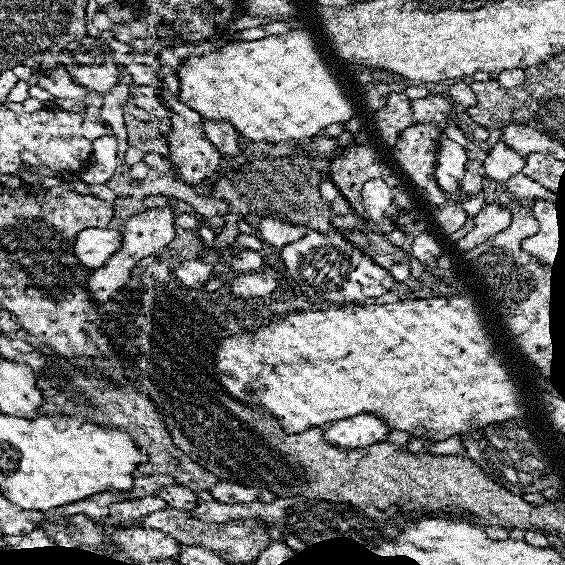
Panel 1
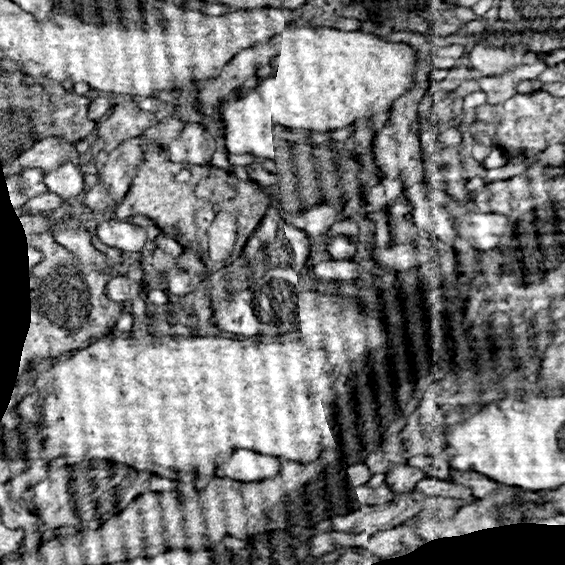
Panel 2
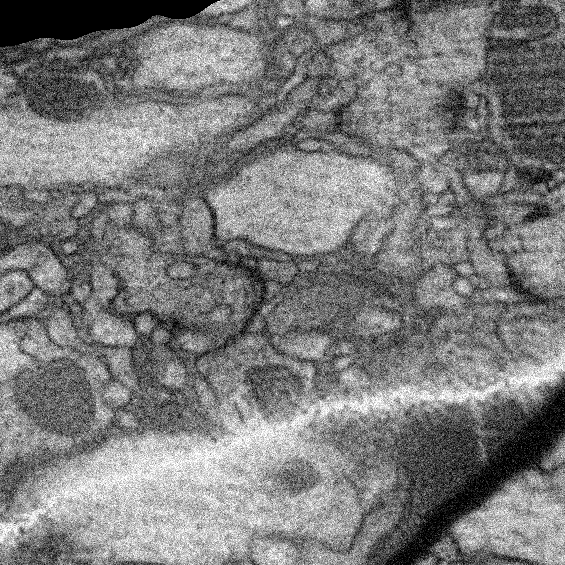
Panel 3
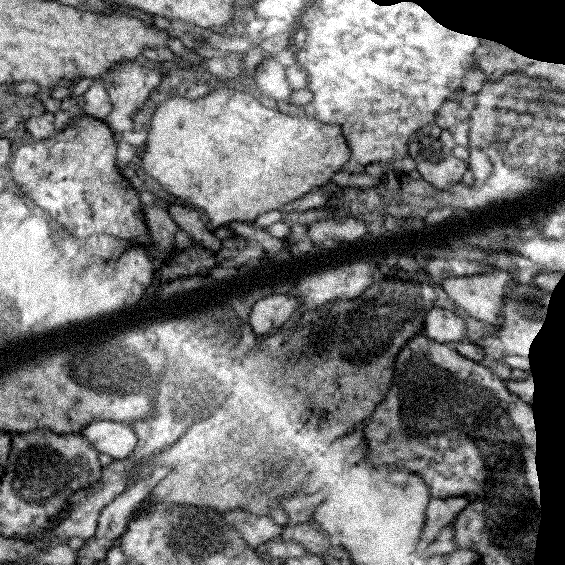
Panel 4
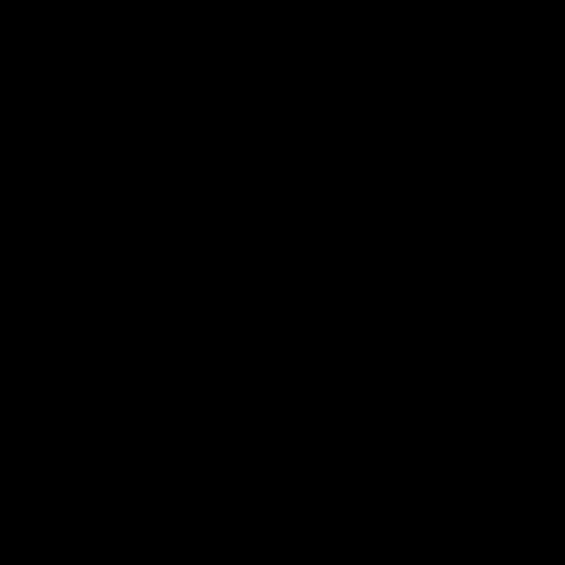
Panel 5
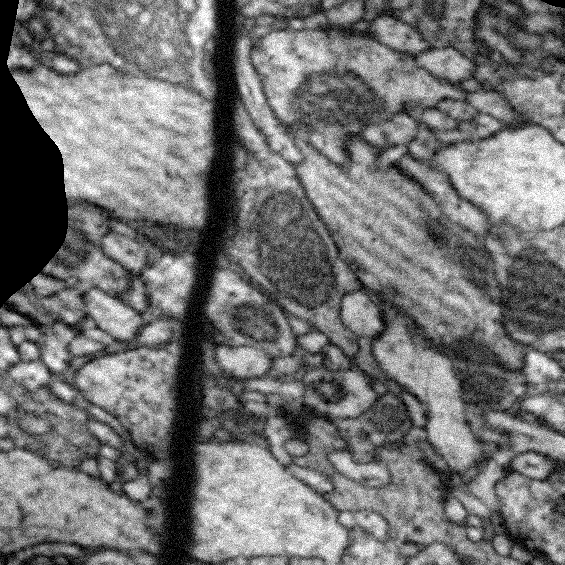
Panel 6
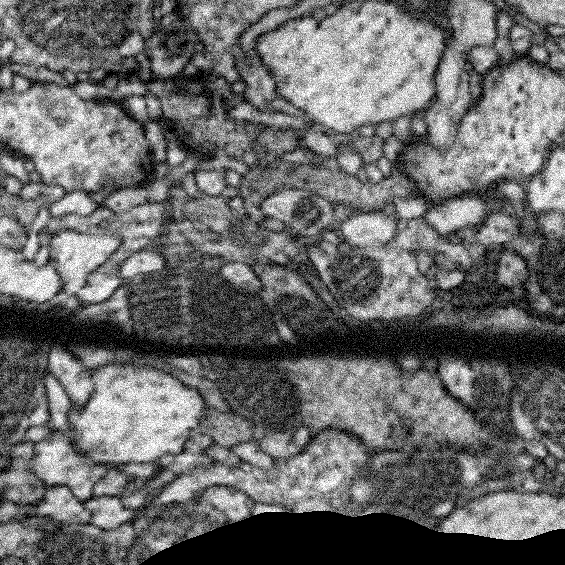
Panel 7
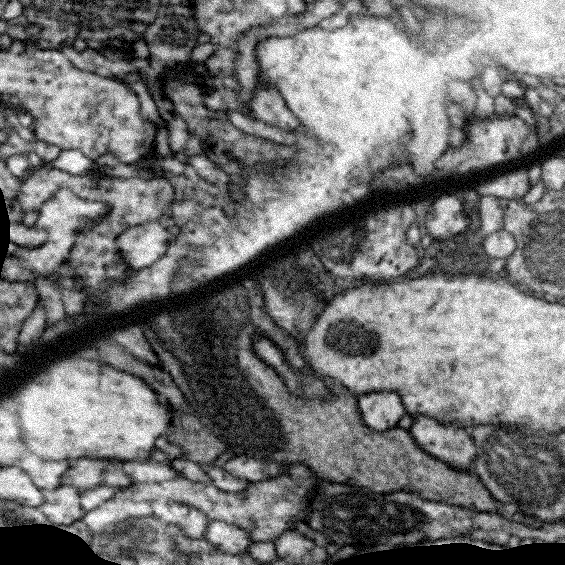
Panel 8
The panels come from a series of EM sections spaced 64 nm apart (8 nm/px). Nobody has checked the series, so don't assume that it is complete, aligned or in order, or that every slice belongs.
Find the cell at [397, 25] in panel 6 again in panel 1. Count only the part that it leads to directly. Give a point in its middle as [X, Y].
[204, 562]

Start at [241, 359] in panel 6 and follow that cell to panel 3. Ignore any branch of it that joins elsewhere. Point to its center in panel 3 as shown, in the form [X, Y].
[312, 348]

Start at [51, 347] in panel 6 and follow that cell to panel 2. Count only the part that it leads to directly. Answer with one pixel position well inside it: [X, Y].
[79, 243]

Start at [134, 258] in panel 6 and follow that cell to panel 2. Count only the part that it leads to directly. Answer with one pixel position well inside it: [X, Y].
[121, 290]

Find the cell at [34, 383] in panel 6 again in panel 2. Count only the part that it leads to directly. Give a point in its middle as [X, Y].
[68, 184]

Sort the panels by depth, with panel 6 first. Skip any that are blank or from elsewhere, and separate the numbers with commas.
6, 4, 7, 8, 3, 1, 2

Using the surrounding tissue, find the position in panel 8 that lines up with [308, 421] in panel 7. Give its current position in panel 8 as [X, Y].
[277, 448]

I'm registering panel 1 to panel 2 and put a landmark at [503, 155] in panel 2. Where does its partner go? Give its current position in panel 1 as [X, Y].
[84, 171]

